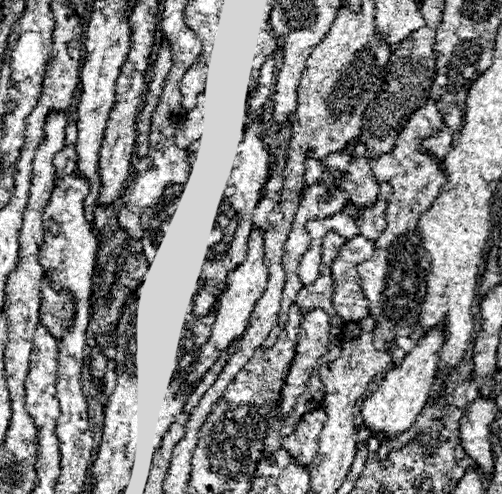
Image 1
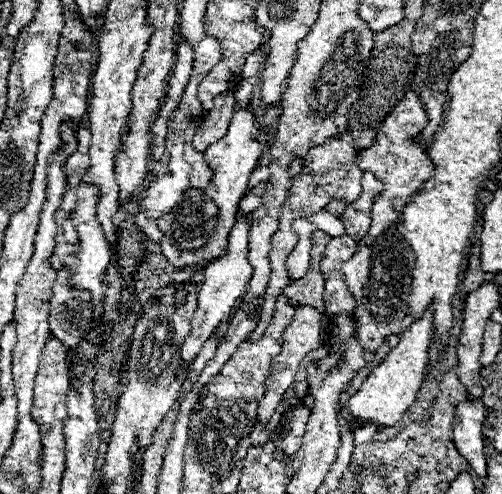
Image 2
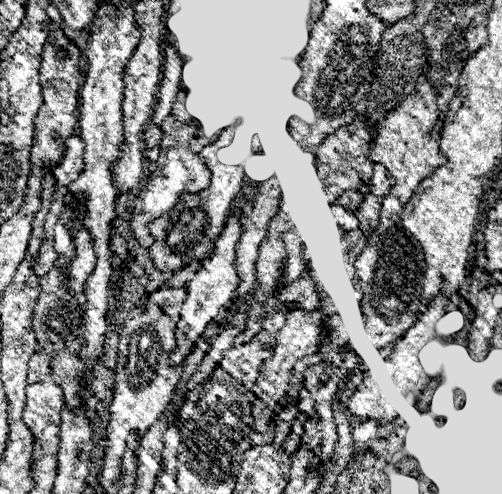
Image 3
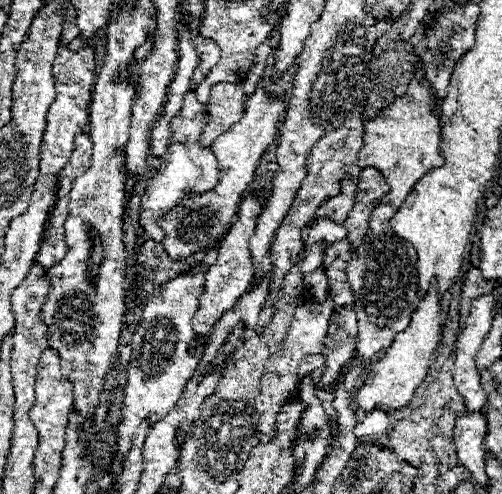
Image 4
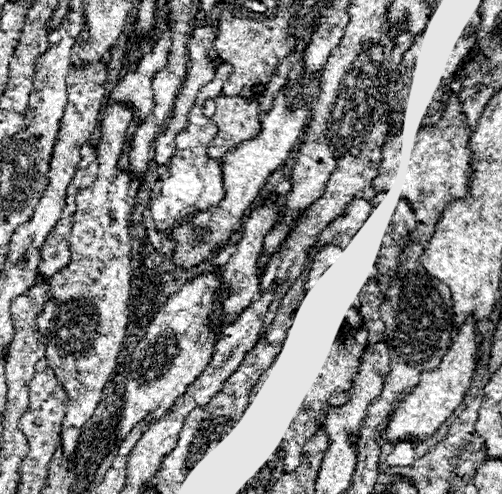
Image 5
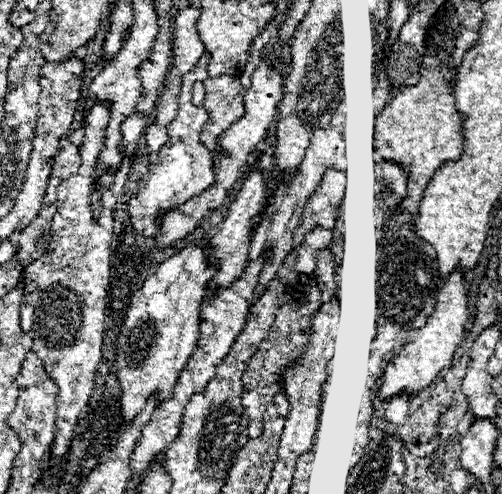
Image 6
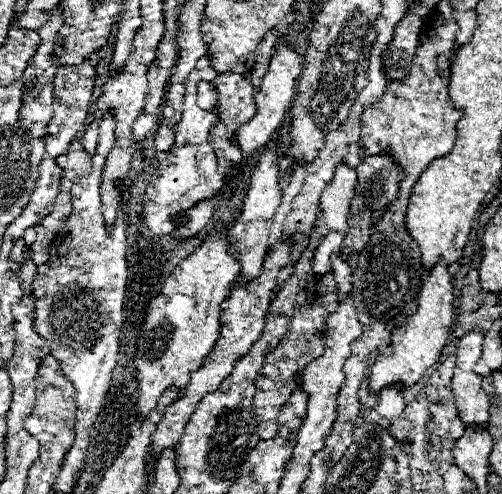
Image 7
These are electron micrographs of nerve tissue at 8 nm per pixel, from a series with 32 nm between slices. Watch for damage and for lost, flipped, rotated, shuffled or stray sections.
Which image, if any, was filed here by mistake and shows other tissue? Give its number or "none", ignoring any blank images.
none

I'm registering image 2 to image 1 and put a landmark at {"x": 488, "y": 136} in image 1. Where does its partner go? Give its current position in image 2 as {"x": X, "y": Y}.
{"x": 469, "y": 131}

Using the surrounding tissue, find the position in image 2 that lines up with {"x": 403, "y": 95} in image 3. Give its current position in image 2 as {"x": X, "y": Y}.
{"x": 395, "y": 100}

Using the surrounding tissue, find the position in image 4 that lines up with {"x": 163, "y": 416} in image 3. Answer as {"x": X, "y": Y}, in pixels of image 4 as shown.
{"x": 172, "y": 411}

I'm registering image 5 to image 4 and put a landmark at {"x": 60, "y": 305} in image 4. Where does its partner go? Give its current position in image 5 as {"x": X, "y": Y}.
{"x": 61, "y": 313}

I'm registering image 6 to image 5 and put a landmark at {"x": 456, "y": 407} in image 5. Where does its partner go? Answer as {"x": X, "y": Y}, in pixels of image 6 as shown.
{"x": 443, "y": 367}

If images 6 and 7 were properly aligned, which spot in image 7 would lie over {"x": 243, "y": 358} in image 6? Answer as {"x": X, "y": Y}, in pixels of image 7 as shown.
{"x": 259, "y": 359}

